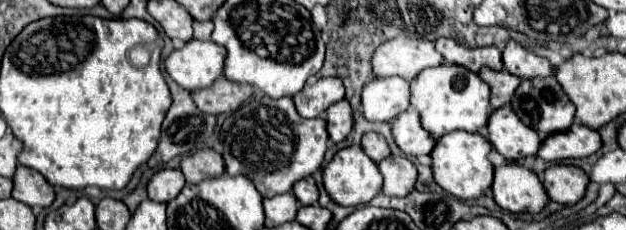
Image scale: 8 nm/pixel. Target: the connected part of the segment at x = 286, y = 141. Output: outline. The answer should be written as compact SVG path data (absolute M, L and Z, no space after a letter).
M291 97L249 101L225 119L219 133L227 175L245 175L253 181L263 197L287 193L293 181L309 177L321 167L327 149L325 119L305 119L295 111Z

